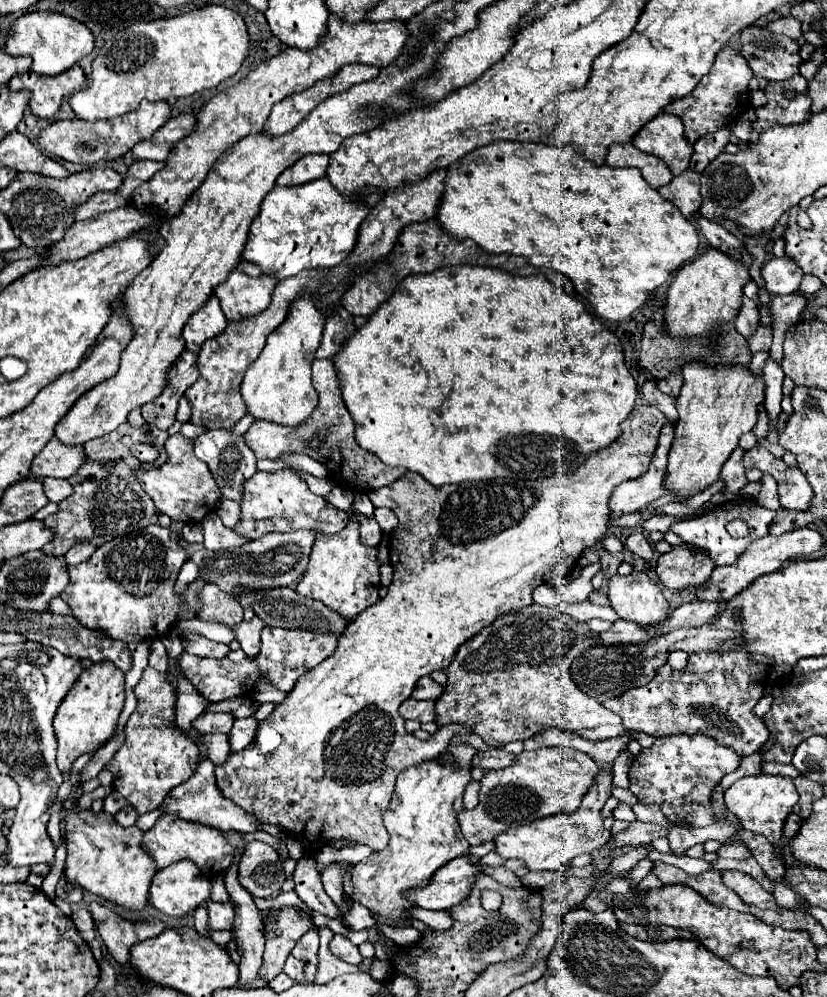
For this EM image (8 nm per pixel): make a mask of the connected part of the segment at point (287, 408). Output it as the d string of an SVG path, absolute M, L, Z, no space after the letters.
M303 291L289 307L283 325L267 337L259 359L247 369L241 383L241 395L253 417L279 425L299 425L311 415L317 405L317 393L311 385L311 361L321 343L323 323L319 309L311 301L311 293Z

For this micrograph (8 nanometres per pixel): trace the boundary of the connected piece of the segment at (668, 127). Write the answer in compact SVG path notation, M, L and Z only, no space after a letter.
M659 113L639 129L633 145L645 153L663 159L673 175L681 175L689 167L691 145L685 139L683 123L675 115Z

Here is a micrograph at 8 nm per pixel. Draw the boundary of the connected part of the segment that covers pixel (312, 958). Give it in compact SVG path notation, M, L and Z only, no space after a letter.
M309 929L295 945L293 949L293 957L297 957L299 961L305 963L305 975L309 981L315 979L315 971L317 971L317 949L319 949L319 935L315 929Z

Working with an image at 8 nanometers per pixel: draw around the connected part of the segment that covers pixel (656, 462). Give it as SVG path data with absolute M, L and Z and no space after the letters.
M665 425L659 435L659 445L653 453L649 469L627 483L621 483L611 495L611 515L625 515L641 511L649 501L669 493L665 489L665 473L667 473L667 455L673 443L673 425Z

